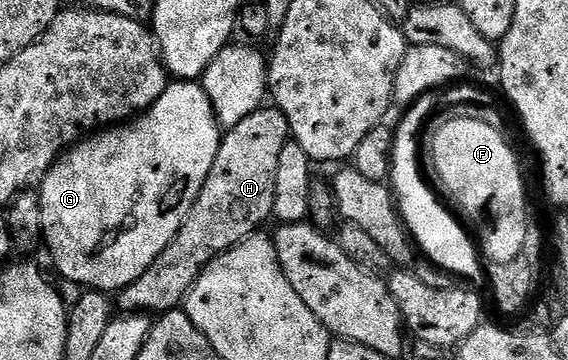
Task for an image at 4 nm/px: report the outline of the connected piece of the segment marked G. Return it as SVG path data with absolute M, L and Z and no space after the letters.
M171 81L168 82L165 93L161 93L159 100L138 117L122 125L92 133L66 148L60 159L51 166L49 173L38 188L45 247L51 250L51 255L55 258L55 267L63 274L62 278L75 282L84 289L94 289L106 293L118 293L133 281L137 281L137 277L141 277L141 273L145 273L145 269L149 269L149 265L153 265L153 261L157 261L157 257L167 248L169 241L173 241L173 237L177 237L185 217L189 217L189 209L193 209L193 205L205 185L205 177L209 177L209 169L213 169L213 161L219 152L220 142L221 128L215 116L215 106L209 101L202 82Z

